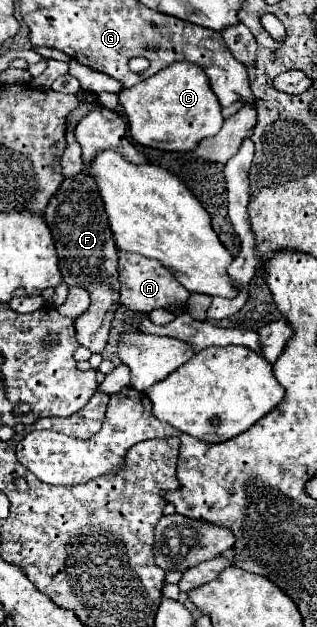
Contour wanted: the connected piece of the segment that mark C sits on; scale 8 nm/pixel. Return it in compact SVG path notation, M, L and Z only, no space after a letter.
M185 61L171 63L169 67L161 69L153 77L145 79L141 85L123 89L119 93L119 101L127 113L129 133L133 137L133 141L139 145L145 145L145 147L155 147L155 149L163 149L163 151L191 151L201 139L219 133L219 129L223 125L219 99L213 95L213 89L209 87L209 79L207 79L205 71L201 71L201 67L197 67L195 63L185 63Z

